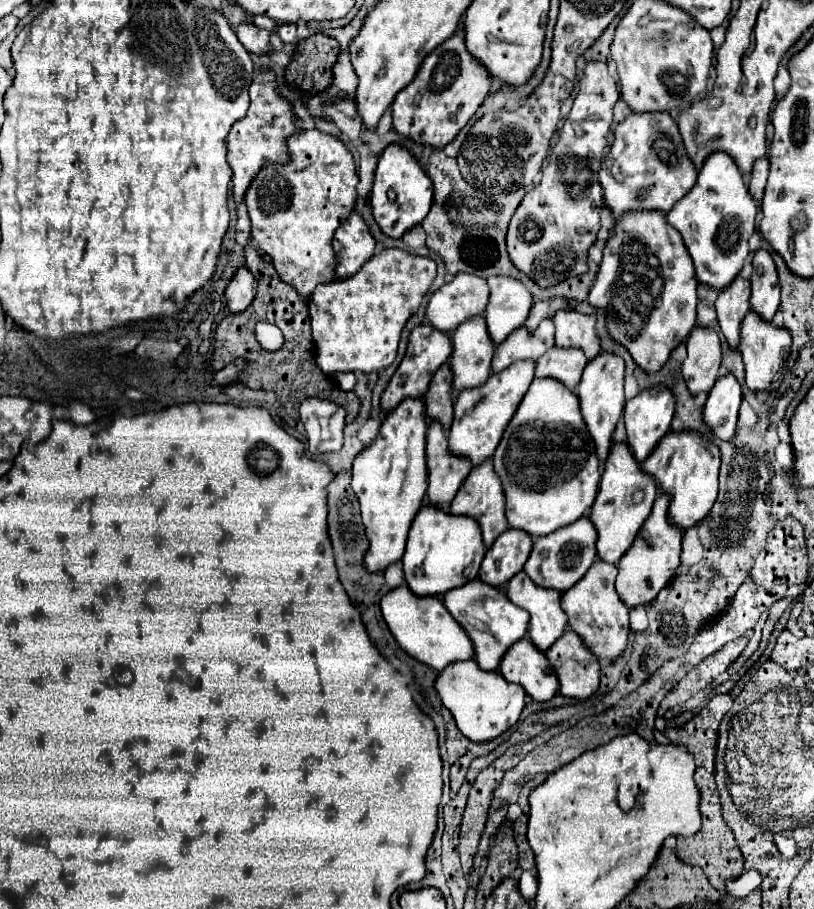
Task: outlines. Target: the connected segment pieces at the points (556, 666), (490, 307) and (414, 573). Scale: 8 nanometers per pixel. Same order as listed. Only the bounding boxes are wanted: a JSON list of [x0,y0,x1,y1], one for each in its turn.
[[545,630,599,698],[485,276,533,344],[403,504,487,596]]

